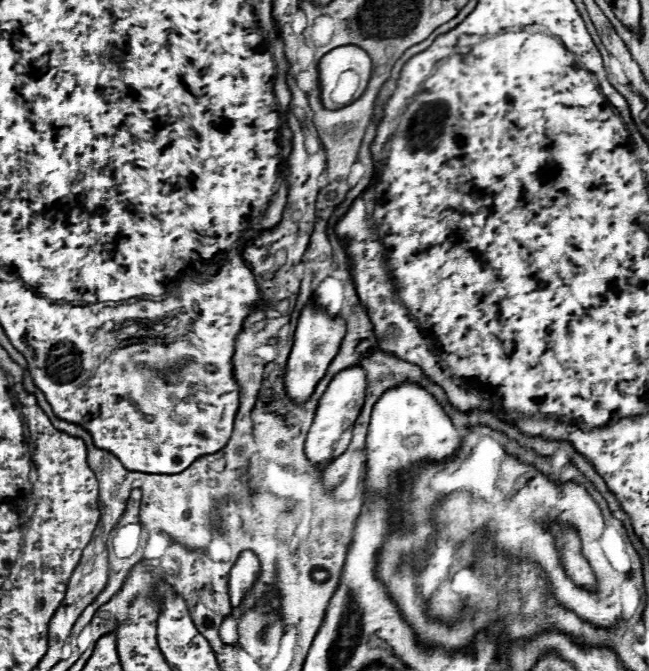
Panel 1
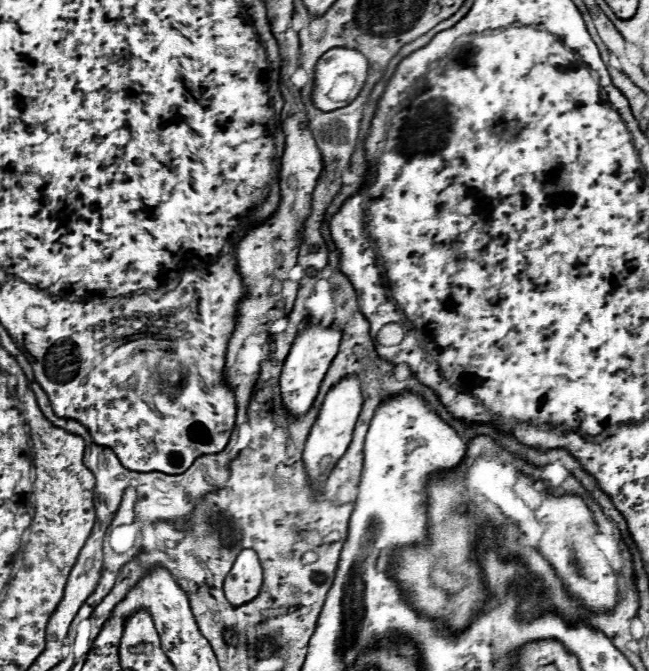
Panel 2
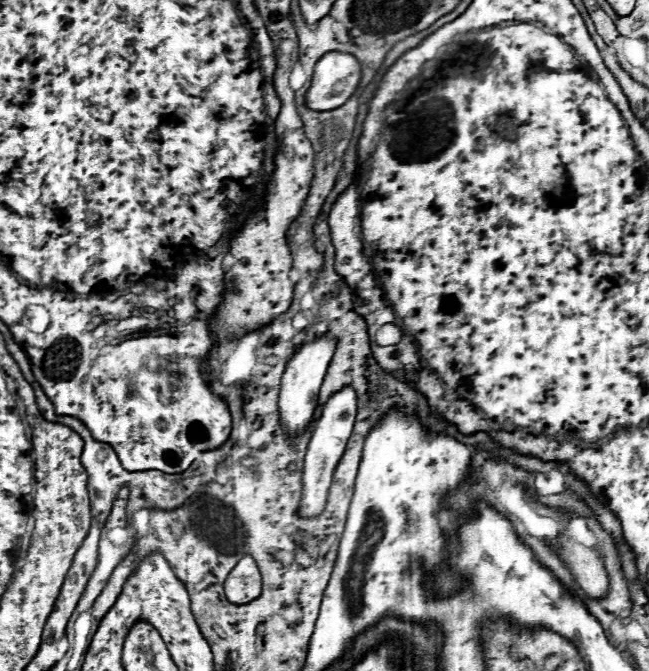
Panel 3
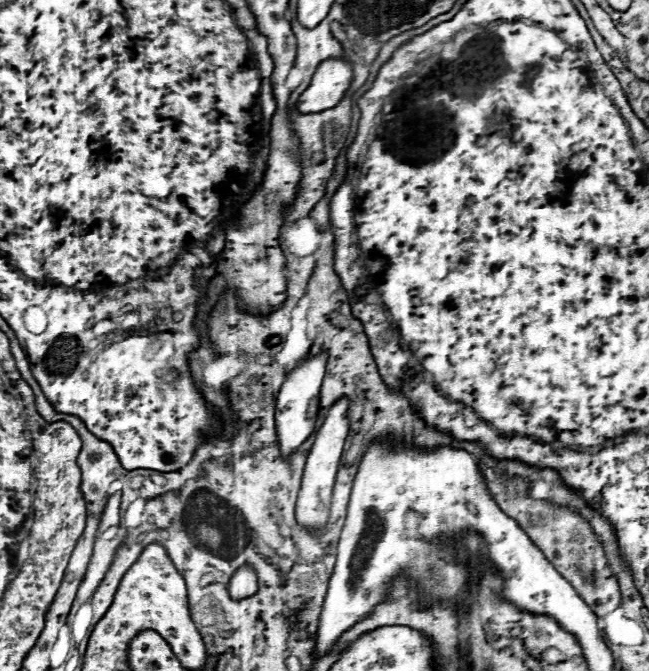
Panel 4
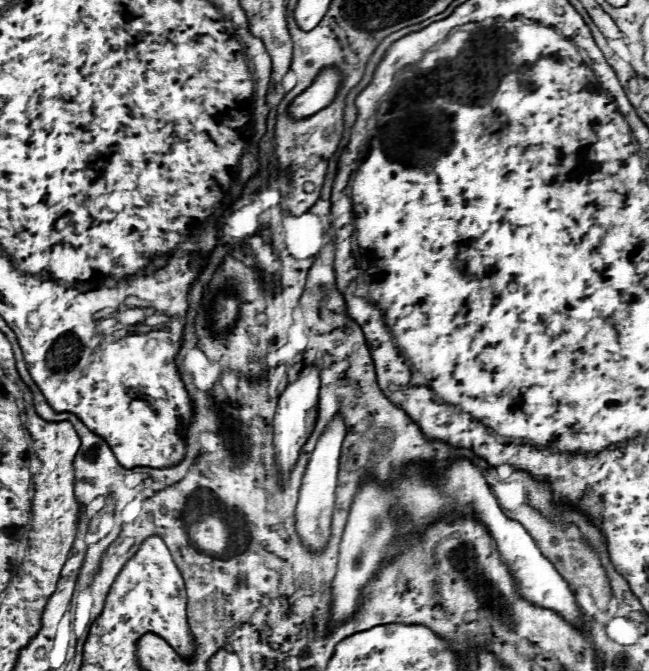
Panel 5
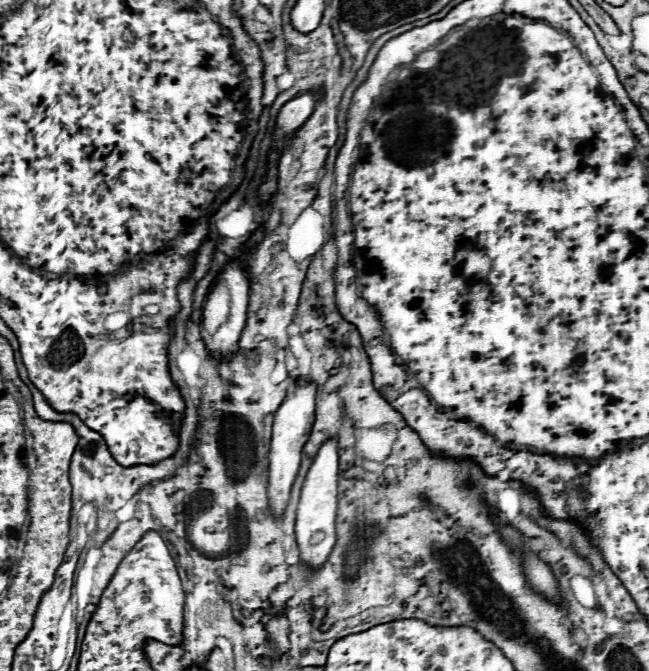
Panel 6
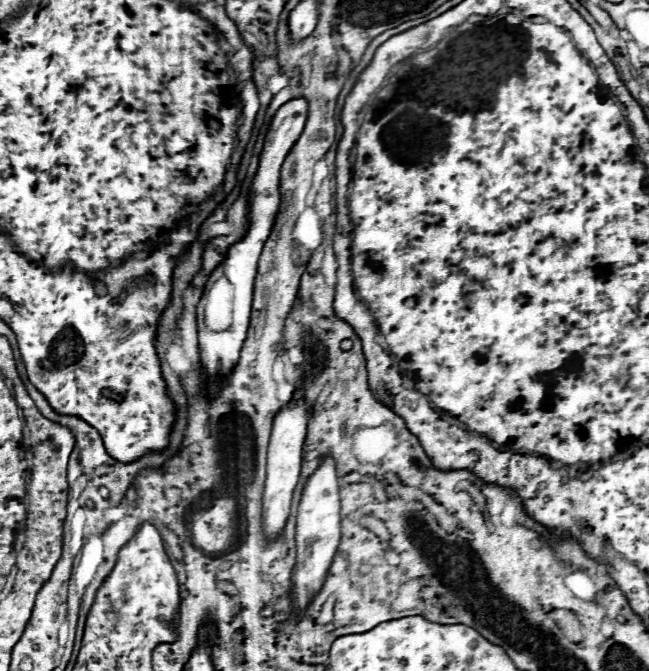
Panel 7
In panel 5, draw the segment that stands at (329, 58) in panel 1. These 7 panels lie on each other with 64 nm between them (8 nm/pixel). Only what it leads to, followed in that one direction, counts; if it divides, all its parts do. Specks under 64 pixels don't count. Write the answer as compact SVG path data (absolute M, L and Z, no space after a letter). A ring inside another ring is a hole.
M338 68L322 70L318 74L318 78L314 80L314 84L292 100L292 104L288 106L288 114L294 120L302 120L302 118L308 118L308 116L316 114L318 110L326 108L334 100L336 92L340 88L340 82L342 82L342 74Z

